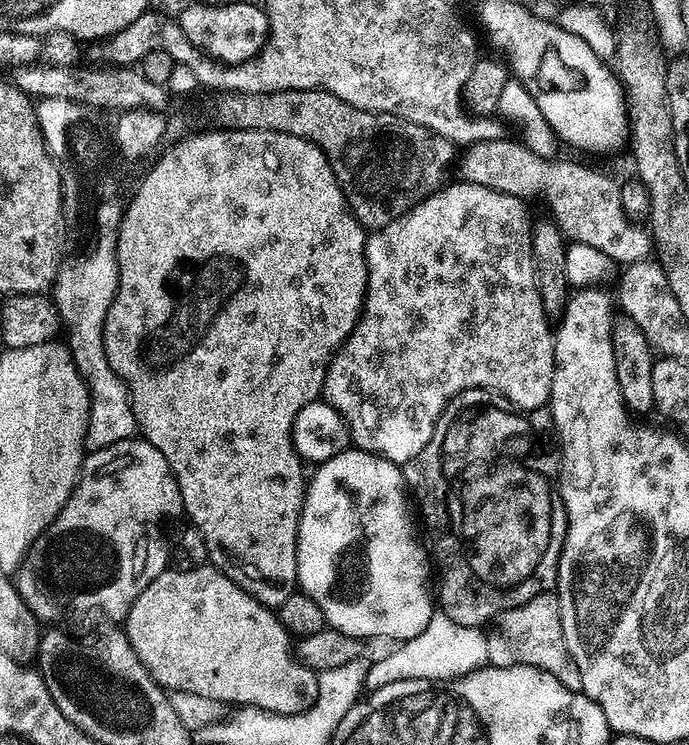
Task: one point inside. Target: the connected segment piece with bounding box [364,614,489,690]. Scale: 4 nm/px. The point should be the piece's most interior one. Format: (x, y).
(446, 649)

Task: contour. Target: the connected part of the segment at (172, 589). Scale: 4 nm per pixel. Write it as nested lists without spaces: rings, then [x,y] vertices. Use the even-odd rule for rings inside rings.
[[[184,566],[179,570],[181,572],[165,570],[162,574],[158,574],[158,578],[154,578],[154,582],[150,582],[146,586],[146,590],[142,590],[142,594],[138,594],[138,598],[132,603],[132,608],[128,612],[128,619],[126,621],[128,641],[134,650],[134,654],[138,654],[138,658],[148,672],[148,675],[169,693],[184,692],[197,694],[204,698],[213,698],[214,701],[222,701],[229,706],[238,705],[241,707],[260,708],[264,712],[278,713],[283,716],[286,714],[304,713],[306,709],[309,709],[317,700],[318,674],[312,668],[308,668],[305,664],[300,663],[293,656],[290,635],[277,618],[277,615],[271,609],[265,607],[264,604],[260,604],[252,596],[242,591],[236,583],[231,582],[230,578],[226,578],[226,574],[222,574],[217,568],[211,566]]]

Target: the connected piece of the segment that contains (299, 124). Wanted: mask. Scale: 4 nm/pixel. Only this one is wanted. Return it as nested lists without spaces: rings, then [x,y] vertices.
[[[321,88],[282,90],[275,93],[274,100],[280,103],[276,108],[277,118],[288,123],[283,125],[283,132],[309,140],[322,150],[322,154],[326,154],[336,181],[344,189],[352,215],[365,229],[386,227],[391,220],[396,220],[403,212],[408,211],[421,194],[436,191],[445,179],[444,170],[448,163],[449,166],[453,163],[454,145],[451,140],[442,138],[437,132],[431,132],[426,126],[403,120],[401,116],[367,112],[358,106],[350,106],[350,102],[342,102],[342,98],[323,92]]]

